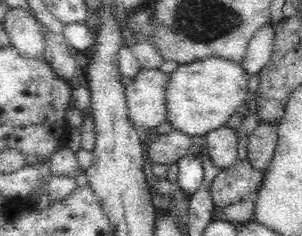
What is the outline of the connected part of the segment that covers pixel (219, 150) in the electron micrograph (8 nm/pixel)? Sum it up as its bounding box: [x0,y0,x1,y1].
[207,125,238,169]

